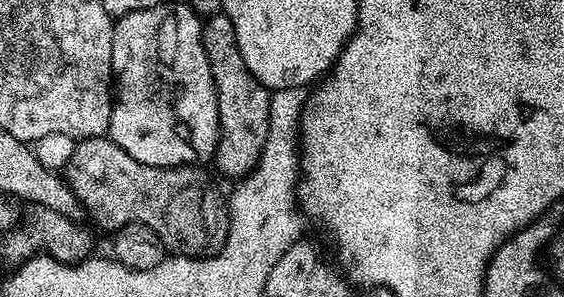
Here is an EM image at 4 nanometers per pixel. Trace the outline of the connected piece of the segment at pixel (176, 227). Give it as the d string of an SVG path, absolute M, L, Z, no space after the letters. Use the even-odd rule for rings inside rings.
M88 136L77 141L78 144L70 152L66 160L64 184L74 191L74 196L86 207L86 212L102 228L114 230L123 224L143 224L152 229L164 242L167 253L180 256L197 256L199 258L219 252L226 241L226 231L230 229L228 208L218 196L213 196L206 189L206 176L198 166L181 168L157 168L148 166L130 154L122 151L122 147L106 136ZM114 156L118 156L118 200L112 193L106 192L114 184L114 176L108 169L114 164Z

